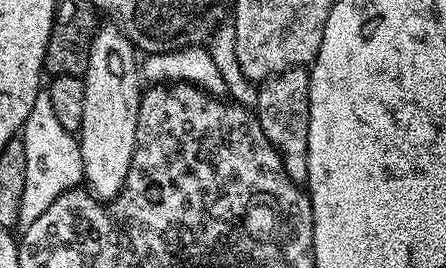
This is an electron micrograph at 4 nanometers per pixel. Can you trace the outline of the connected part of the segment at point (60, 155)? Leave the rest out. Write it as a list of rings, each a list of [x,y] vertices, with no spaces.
[[[39,92],[20,136],[26,158],[26,179],[19,207],[19,222],[27,225],[38,219],[62,193],[83,182],[83,159],[77,136],[60,127],[52,111],[49,92]]]

